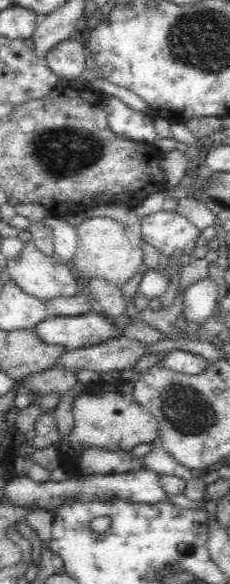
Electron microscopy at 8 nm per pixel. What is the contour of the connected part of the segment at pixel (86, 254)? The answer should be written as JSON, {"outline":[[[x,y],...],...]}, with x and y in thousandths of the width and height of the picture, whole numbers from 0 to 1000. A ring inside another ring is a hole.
{"outline":[[[383,372],[326,389],[335,397],[335,426],[309,438],[304,450],[348,466],[348,473],[443,476],[526,491],[622,454],[613,402],[600,392],[504,380],[483,372]]]}

